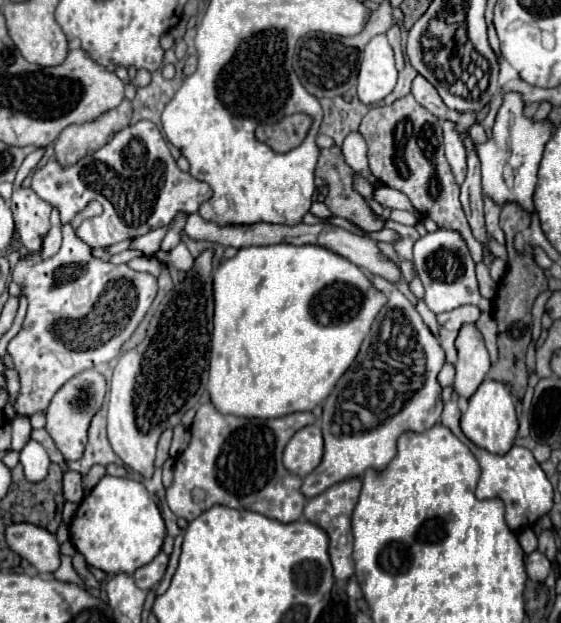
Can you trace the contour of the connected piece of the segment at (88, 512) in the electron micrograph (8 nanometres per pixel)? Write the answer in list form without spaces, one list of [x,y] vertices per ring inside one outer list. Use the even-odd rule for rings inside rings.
[[[107,474],[77,508],[69,532],[71,542],[85,556],[87,564],[105,574],[133,574],[161,552],[167,530],[157,504],[141,482]]]

